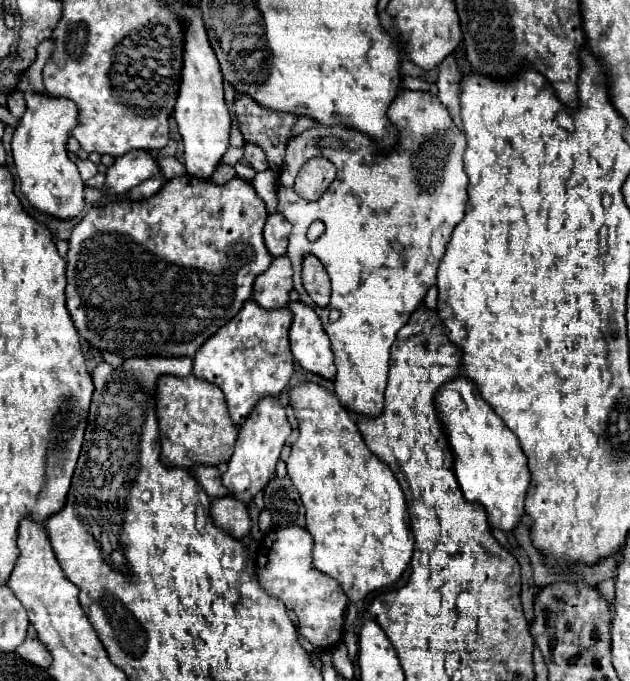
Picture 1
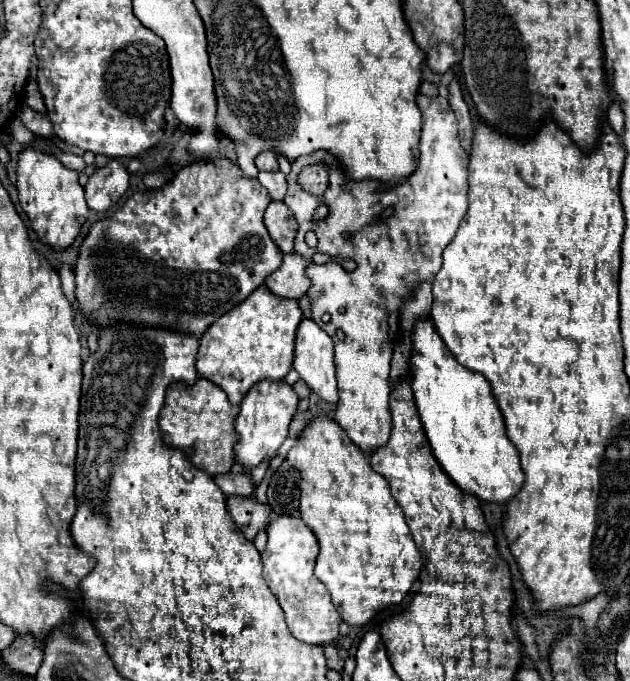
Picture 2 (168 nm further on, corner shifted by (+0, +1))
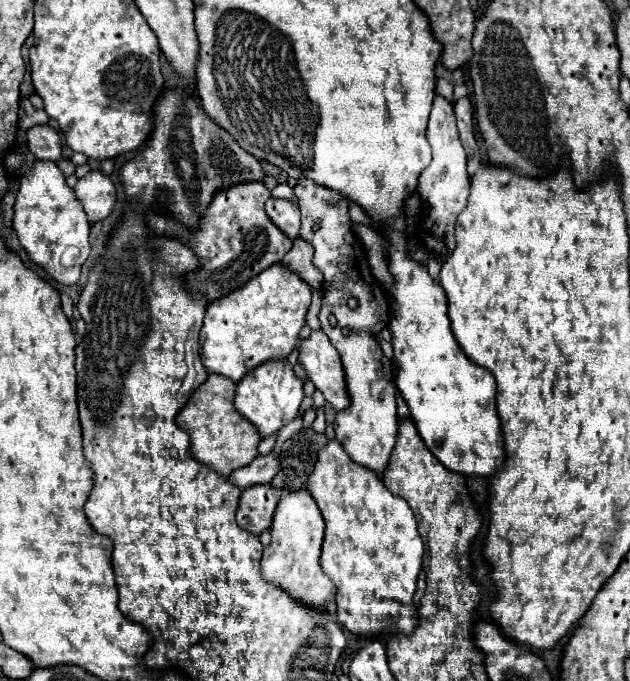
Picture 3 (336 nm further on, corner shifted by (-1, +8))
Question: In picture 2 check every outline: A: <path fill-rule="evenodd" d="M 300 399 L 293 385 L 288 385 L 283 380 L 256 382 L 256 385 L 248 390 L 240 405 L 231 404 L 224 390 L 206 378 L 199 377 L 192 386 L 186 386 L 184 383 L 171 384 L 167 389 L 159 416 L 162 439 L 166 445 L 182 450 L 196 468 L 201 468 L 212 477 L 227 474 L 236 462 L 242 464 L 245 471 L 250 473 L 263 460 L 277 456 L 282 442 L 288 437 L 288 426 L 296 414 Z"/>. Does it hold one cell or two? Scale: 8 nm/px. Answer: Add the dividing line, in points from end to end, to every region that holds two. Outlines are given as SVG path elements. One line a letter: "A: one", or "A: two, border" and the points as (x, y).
A: two, border (239, 405), (238, 412), (233, 421), (237, 437), (234, 446), (234, 459), (236, 461)

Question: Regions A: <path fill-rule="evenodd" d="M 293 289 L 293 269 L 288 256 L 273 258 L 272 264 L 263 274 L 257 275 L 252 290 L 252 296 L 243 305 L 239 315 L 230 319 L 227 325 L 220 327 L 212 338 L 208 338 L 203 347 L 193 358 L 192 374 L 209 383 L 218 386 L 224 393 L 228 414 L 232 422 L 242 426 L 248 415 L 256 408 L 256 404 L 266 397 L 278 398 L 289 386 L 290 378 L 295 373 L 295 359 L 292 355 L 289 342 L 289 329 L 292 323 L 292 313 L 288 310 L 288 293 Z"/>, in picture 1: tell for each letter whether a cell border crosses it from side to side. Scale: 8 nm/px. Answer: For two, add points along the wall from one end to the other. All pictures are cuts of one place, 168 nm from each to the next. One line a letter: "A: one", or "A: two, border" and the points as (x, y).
A: two, border (251, 297), (268, 310), (281, 307), (286, 308)

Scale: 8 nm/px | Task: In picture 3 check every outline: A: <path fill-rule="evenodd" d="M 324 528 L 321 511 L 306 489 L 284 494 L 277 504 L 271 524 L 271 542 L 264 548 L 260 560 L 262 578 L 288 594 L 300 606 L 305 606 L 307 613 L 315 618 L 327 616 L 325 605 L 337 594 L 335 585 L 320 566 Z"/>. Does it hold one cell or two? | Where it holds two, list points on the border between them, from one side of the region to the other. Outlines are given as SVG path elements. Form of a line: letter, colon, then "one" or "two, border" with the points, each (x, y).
A: one

